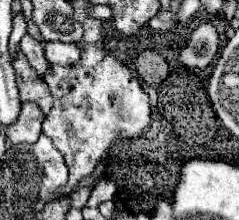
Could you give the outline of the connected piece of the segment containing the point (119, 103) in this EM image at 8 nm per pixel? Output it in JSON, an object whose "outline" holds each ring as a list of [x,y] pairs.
{"outline":[[[92,43],[82,49],[80,65],[68,69],[62,65],[50,65],[44,81],[54,97],[54,107],[44,119],[42,133],[52,139],[70,169],[68,187],[60,193],[66,195],[82,177],[88,177],[94,171],[98,159],[108,153],[116,137],[134,137],[148,127],[150,105],[148,95],[142,91],[132,71],[116,61],[106,49]]]}

